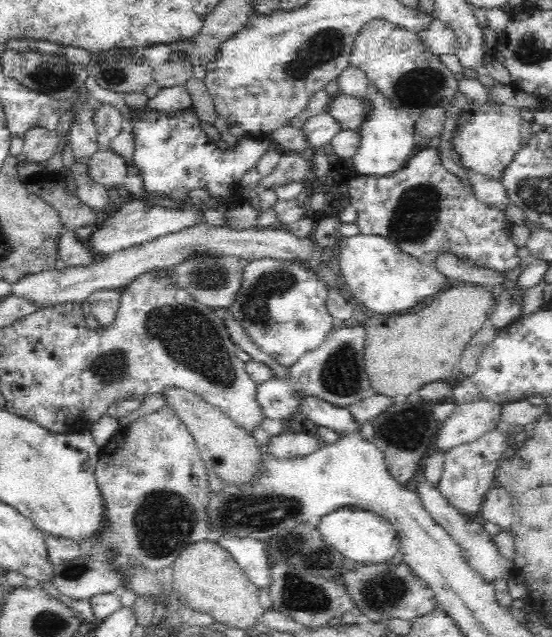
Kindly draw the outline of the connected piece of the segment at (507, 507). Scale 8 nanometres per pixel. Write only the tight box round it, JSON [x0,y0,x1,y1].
[479,484,513,532]

